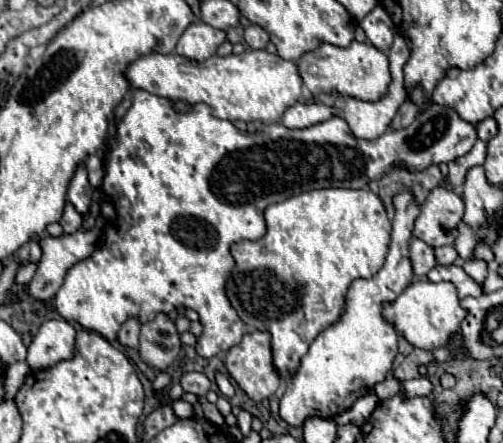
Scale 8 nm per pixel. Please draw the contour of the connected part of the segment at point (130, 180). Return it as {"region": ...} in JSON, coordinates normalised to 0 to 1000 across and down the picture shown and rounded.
{"region":[[[268,201],[264,205],[264,233],[256,242],[256,251],[245,260],[237,287],[233,287],[233,314],[217,323],[217,341],[209,350],[209,404],[205,404],[205,427],[213,449],[225,458],[225,467],[233,472],[233,521],[245,540],[213,540],[205,549],[205,558],[197,558],[181,580],[173,580],[169,589],[157,589],[149,603],[141,603],[133,612],[129,639],[121,643],[121,652],[109,666],[109,698],[117,702],[117,711],[133,725],[153,725],[161,738],[189,747],[197,756],[205,756],[217,774],[229,774],[233,765],[233,747],[245,734],[245,725],[252,716],[276,716],[276,725],[292,725],[292,716],[300,716],[300,707],[340,707],[344,698],[356,693],[372,693],[372,698],[388,698],[396,707],[396,720],[404,729],[404,756],[392,770],[392,797],[400,806],[427,806],[435,792],[451,792],[459,788],[459,779],[471,779],[483,761],[483,725],[475,720],[475,711],[467,707],[467,698],[459,693],[451,666],[447,666],[447,639],[451,625],[459,616],[459,607],[467,603],[467,589],[455,571],[455,558],[479,540],[515,540],[527,526],[527,494],[523,494],[523,476],[555,454],[567,454],[583,440],[594,440],[598,431],[618,431],[618,427],[642,427],[642,422],[690,422],[690,427],[726,427],[730,409],[753,404],[761,400],[785,368],[805,368],[813,381],[837,386],[845,377],[853,377],[857,368],[893,368],[905,363],[909,354],[917,354],[920,345],[932,345],[936,332],[948,318],[948,287],[944,278],[920,273],[905,246],[897,242],[881,242],[861,233],[849,251],[833,255],[833,264],[805,291],[797,296],[769,296],[761,309],[730,318],[730,314],[710,314],[698,291],[690,291],[690,278],[682,273],[682,264],[658,264],[654,273],[606,287],[606,291],[571,291],[559,278],[547,282],[527,282],[519,296],[511,300],[491,300],[491,296],[475,296],[459,273],[443,273],[419,260],[419,246],[412,237],[380,237],[376,251],[352,251],[344,242],[340,223],[320,223],[312,214],[300,214],[292,205]]]}

